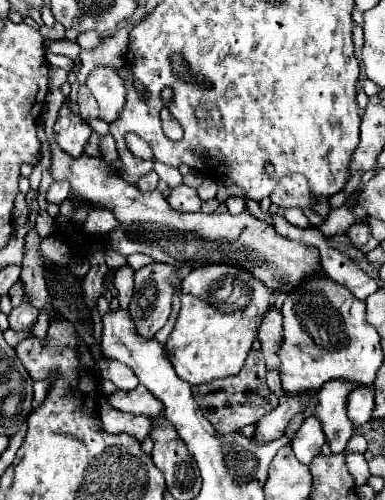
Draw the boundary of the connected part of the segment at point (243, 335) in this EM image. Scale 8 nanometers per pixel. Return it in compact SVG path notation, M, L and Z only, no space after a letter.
M205 264L201 268L191 270L181 280L181 312L179 312L175 330L171 332L165 346L177 376L189 382L191 386L195 386L195 384L211 382L215 378L237 374L247 358L247 352L253 340L257 338L257 330L261 326L265 312L271 308L271 296L273 296L273 290L269 290L261 280L253 278L253 274L241 266Z

